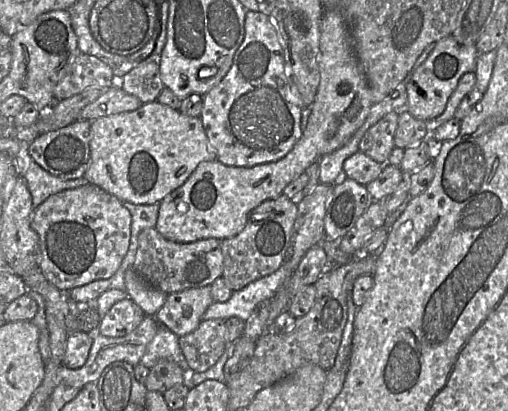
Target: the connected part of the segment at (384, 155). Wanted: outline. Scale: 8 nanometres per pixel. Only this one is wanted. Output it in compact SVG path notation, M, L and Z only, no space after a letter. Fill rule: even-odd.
M390 112L371 126L359 143L359 151L374 161L386 165L395 147L394 135L398 124L399 112Z

